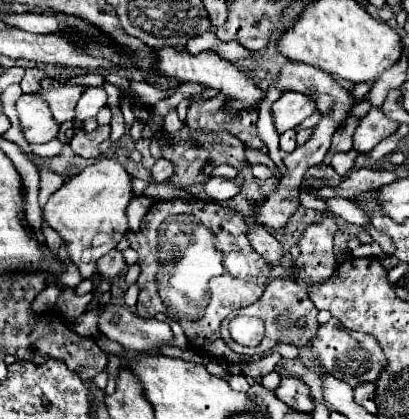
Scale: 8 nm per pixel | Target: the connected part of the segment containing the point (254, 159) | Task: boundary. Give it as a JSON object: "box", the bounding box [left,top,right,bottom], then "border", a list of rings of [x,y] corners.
{"box":[246,147,282,180],"border":[[[246,147],[246,151],[248,151],[248,163],[250,163],[250,165],[268,165],[268,167],[272,169],[272,172],[274,172],[274,177],[277,180],[282,178],[278,167],[266,153],[260,153],[260,151],[252,149],[252,147]]]}

